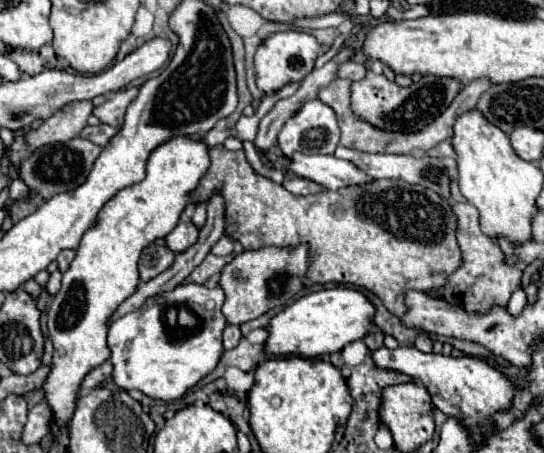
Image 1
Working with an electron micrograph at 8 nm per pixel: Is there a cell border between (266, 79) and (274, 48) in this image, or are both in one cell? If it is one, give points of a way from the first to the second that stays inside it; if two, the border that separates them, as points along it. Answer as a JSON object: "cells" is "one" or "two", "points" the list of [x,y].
{"cells":"one","points":[[272,66]]}

